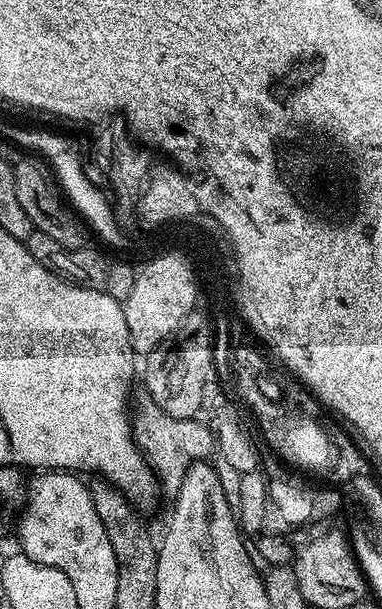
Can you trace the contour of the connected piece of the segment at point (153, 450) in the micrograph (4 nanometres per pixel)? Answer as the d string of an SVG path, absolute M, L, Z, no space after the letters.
M146 400L132 418L134 440L139 450L146 455L163 491L173 496L192 463L209 459L216 450L216 439L211 427L201 426L201 421L193 418L177 418L164 412L155 402Z

